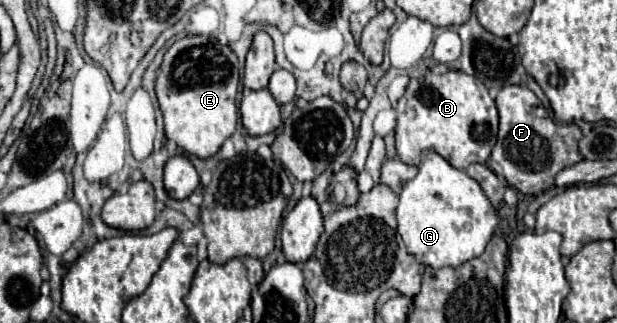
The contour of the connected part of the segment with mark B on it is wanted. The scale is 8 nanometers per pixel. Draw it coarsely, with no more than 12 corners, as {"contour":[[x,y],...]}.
{"contour":[[460,70],[410,78],[396,104],[396,150],[484,164],[496,104]]}

